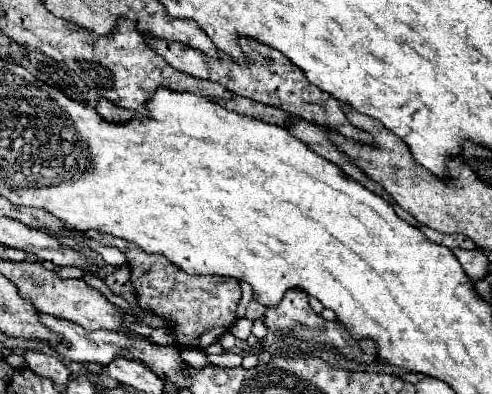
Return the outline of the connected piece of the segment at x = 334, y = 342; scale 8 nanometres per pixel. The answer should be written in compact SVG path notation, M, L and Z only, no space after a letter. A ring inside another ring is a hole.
M290 288L290 292L286 292L286 296L282 298L282 302L276 306L276 308L266 308L266 314L264 314L264 324L276 332L276 334L282 334L282 330L292 330L292 336L300 338L300 340L308 340L308 342L320 342L320 344L326 344L326 346L334 346L340 354L344 354L346 358L356 358L358 362L364 362L364 364L372 364L376 362L378 358L378 352L376 352L376 344L372 340L358 340L356 342L350 336L348 328L344 328L340 322L328 322L324 320L322 316L314 314L308 300L308 296L304 292L298 292L298 288Z

